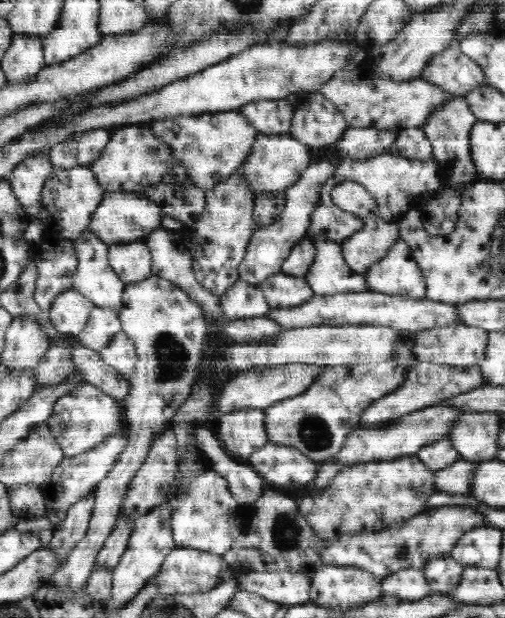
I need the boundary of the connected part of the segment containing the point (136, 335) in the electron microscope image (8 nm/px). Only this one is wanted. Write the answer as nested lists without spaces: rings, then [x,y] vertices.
[[[152,274],[141,282],[126,283],[121,299],[123,306],[118,317],[122,331],[132,340],[138,357],[130,378],[129,396],[122,402],[128,445],[95,490],[95,506],[87,534],[71,550],[67,562],[51,576],[50,586],[67,599],[85,588],[97,555],[116,525],[123,502],[126,502],[131,480],[145,462],[153,441],[170,428],[173,416],[191,394],[210,338],[211,326],[201,305],[174,281]]]

